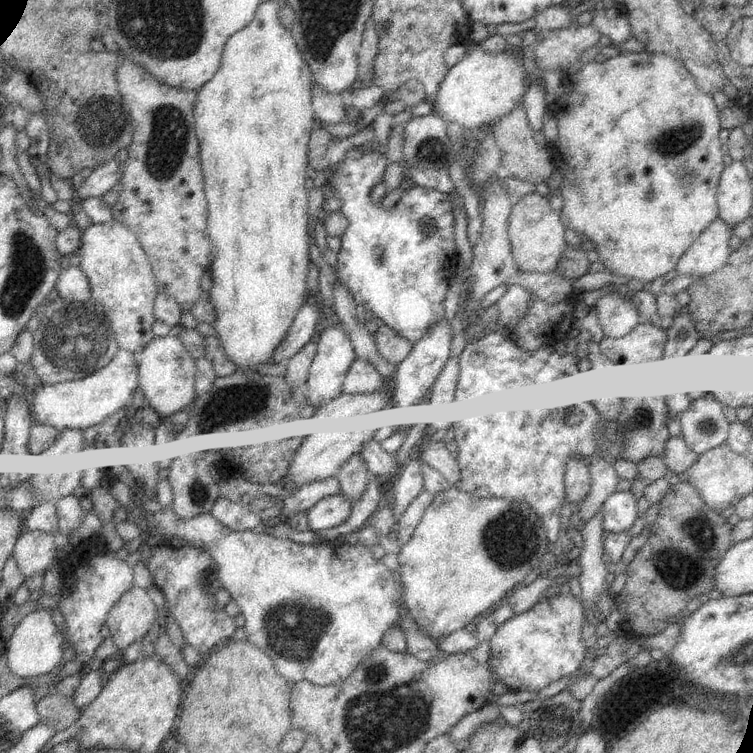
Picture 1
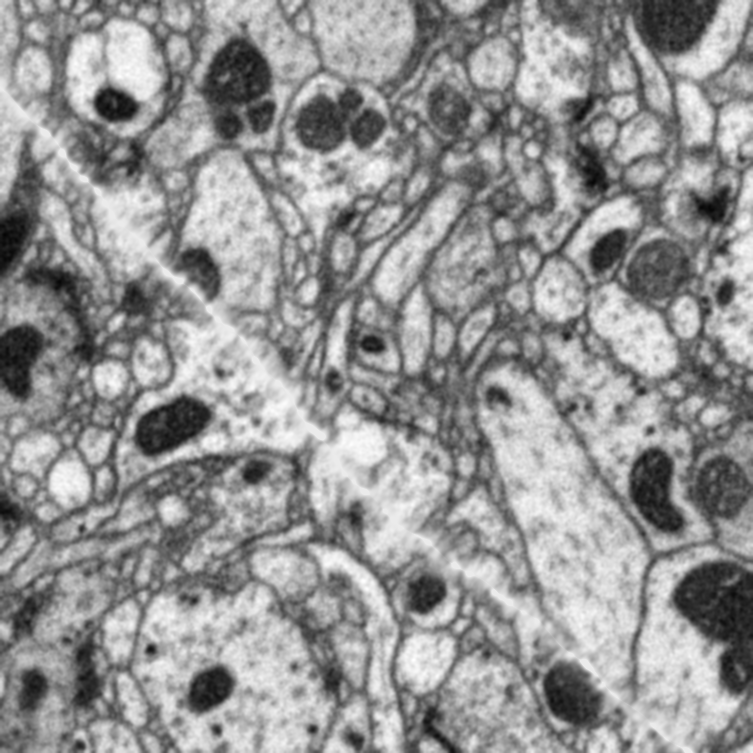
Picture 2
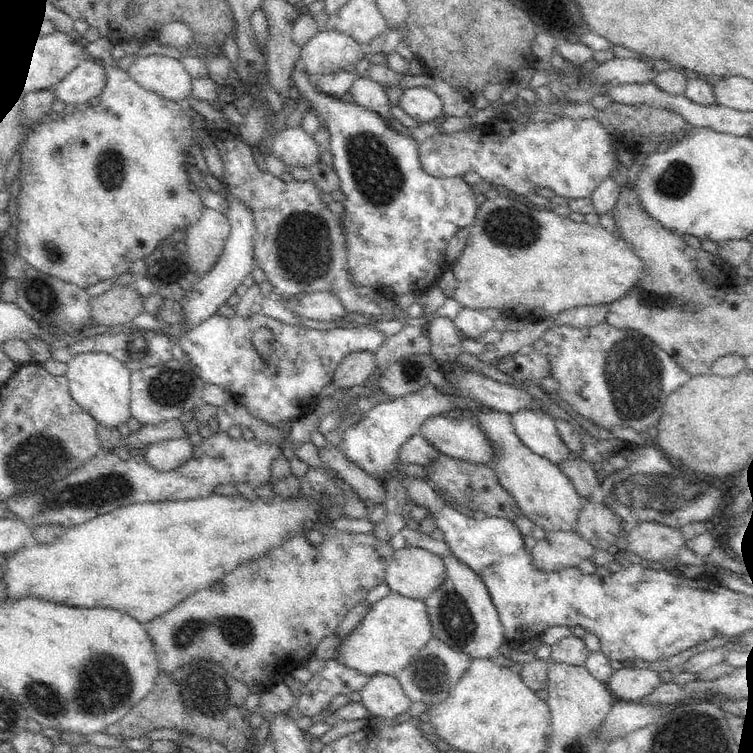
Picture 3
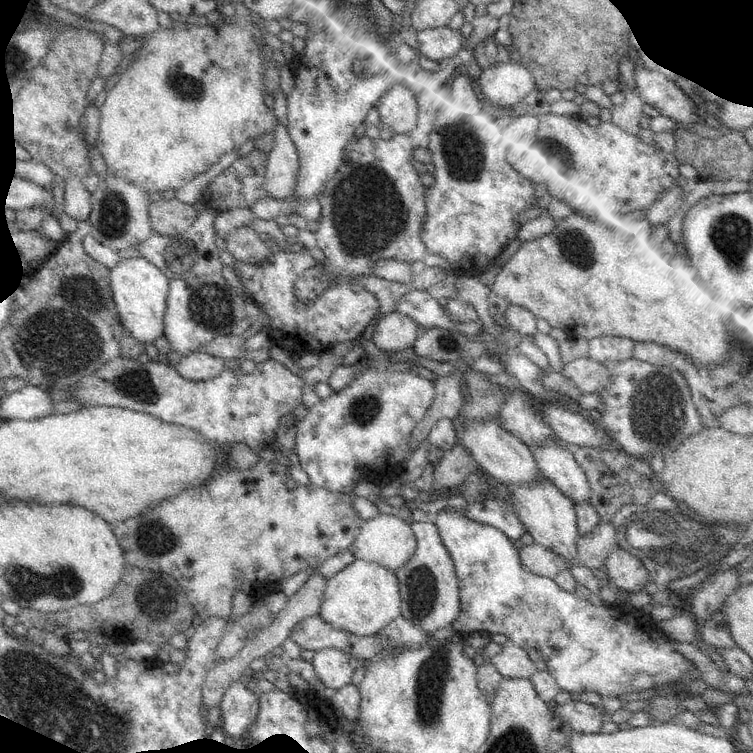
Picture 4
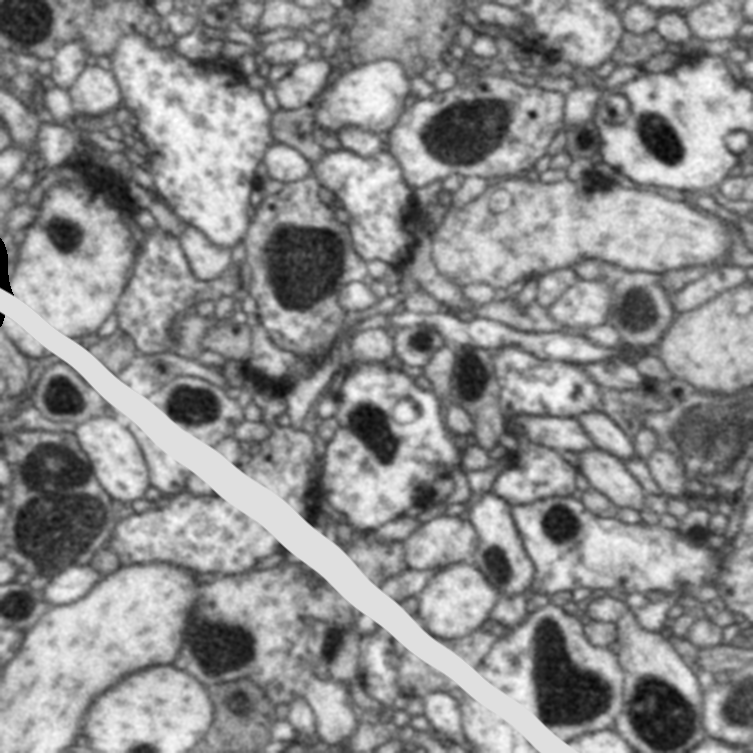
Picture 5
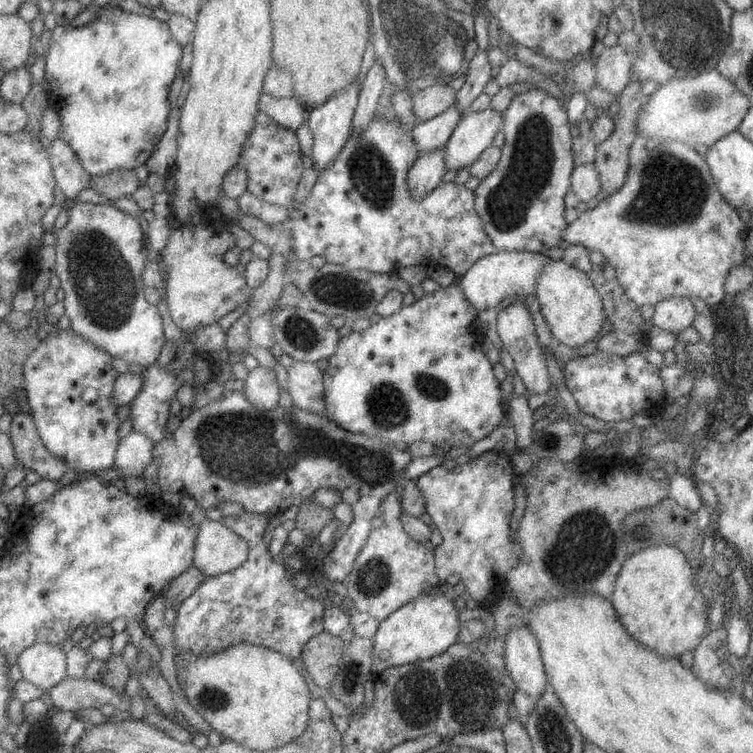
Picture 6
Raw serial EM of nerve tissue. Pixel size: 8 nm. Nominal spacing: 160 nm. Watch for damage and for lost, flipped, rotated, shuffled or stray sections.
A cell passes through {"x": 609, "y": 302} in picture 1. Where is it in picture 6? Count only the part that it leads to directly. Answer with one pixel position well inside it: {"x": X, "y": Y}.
{"x": 135, "y": 452}

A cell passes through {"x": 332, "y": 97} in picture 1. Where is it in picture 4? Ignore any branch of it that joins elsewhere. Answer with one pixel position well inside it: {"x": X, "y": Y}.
{"x": 202, "y": 365}

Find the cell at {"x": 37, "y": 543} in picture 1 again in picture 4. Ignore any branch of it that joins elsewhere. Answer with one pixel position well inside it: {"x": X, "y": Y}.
{"x": 585, "y": 719}

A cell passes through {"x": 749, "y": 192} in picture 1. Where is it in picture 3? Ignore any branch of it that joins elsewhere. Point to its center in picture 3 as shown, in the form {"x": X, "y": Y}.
{"x": 87, "y": 79}

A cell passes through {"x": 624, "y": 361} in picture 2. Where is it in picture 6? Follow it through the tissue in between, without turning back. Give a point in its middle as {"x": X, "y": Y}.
{"x": 571, "y": 306}

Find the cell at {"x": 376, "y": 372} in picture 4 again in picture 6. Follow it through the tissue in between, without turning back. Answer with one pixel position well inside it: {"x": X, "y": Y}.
{"x": 419, "y": 376}

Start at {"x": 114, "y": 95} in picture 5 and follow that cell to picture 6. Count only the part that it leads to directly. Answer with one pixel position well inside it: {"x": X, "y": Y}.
{"x": 43, "y": 665}

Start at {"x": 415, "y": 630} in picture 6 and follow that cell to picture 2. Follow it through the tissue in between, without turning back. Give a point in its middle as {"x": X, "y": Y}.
{"x": 423, "y": 659}

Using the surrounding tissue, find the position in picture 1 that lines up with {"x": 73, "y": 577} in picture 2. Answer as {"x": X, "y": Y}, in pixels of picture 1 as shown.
{"x": 736, "y": 309}

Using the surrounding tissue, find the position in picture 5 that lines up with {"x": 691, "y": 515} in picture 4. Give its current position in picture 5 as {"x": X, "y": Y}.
{"x": 711, "y": 403}

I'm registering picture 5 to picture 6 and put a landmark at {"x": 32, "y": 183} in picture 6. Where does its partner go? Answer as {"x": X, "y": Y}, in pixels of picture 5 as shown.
{"x": 578, "y": 45}

